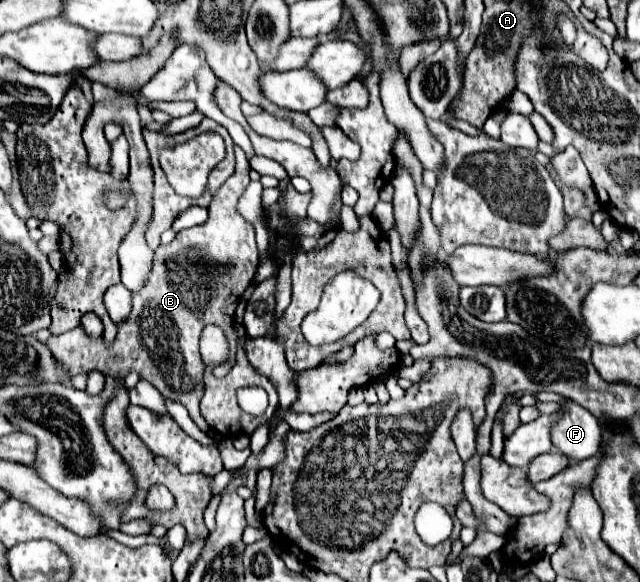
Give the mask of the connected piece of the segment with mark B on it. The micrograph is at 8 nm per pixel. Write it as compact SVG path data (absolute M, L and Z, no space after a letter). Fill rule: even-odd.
M236 147L236 171L218 189L212 205L208 207L208 221L204 225L176 233L170 245L160 247L154 253L150 279L146 287L134 295L132 313L126 323L118 325L118 335L112 347L104 347L102 339L84 337L80 327L46 341L52 357L64 369L64 375L60 377L62 385L66 385L74 375L90 371L100 371L120 379L124 379L130 371L136 371L140 379L152 383L166 399L182 403L188 409L192 421L204 433L210 431L198 409L204 393L202 373L206 367L198 349L198 341L202 329L214 323L226 333L226 339L230 341L230 357L236 353L236 333L232 329L236 303L250 285L250 277L254 277L256 265L260 262L254 225L248 223L236 209L238 199L250 183L250 171L246 153ZM192 249L198 249L198 259L188 257L188 251Z

